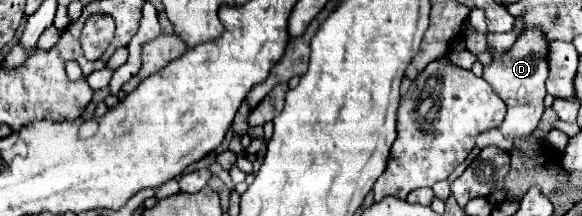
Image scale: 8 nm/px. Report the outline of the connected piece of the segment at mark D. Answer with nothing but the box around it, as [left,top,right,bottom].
[476,27,550,153]

